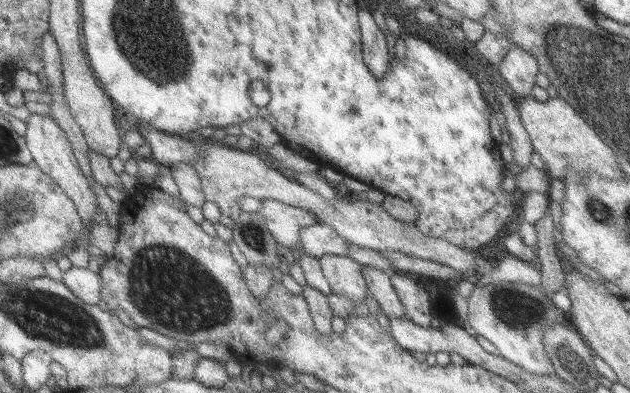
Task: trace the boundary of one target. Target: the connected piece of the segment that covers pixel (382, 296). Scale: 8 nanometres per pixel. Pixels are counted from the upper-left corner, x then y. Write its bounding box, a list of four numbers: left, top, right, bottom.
[362,267,405,318]

